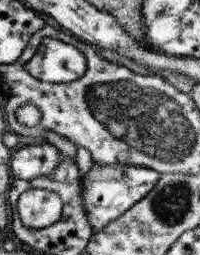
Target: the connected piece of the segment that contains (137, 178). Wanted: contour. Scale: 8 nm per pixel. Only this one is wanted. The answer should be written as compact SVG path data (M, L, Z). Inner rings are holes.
M98 164L82 176L82 193L87 217L91 224L93 234L102 230L108 223L120 219L129 208L140 203L146 195L156 187L161 174L152 168L134 166L133 164Z

